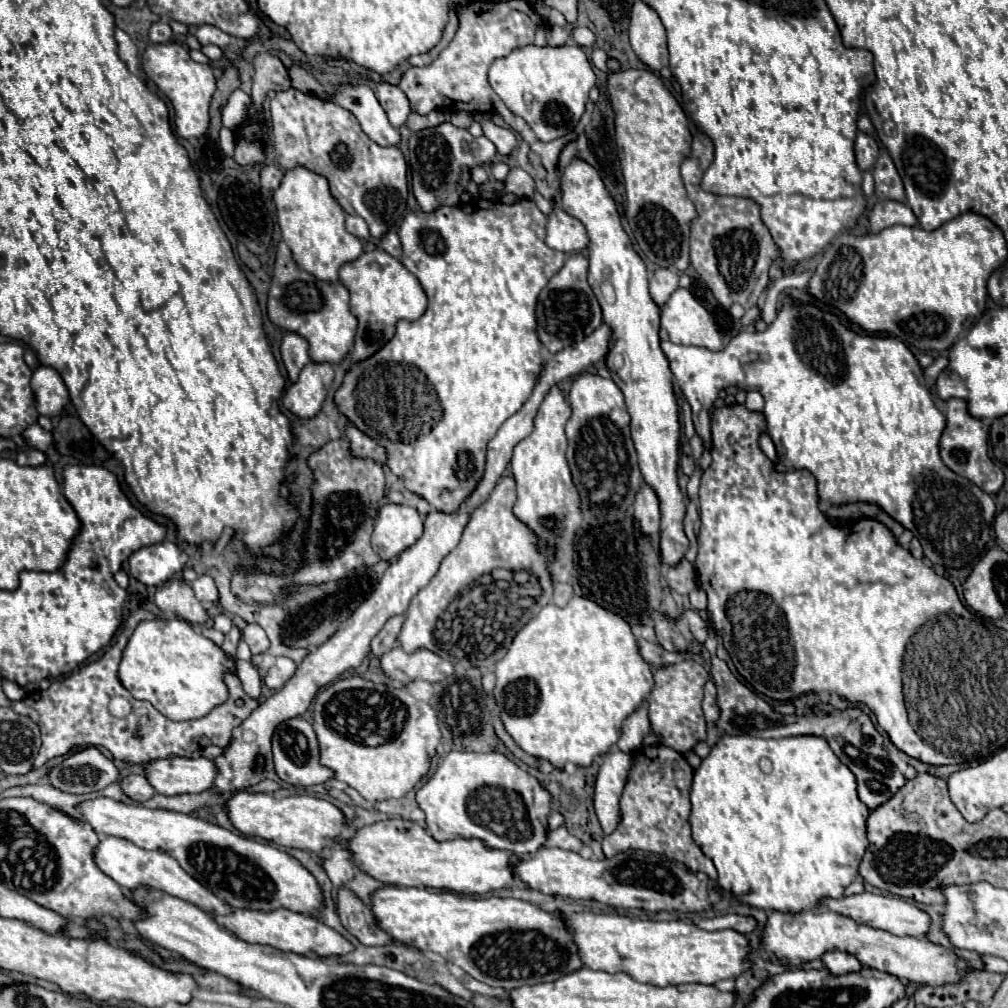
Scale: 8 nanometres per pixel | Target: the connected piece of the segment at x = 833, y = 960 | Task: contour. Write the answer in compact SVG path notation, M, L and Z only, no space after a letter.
M825 952L821 956L821 960L833 976L843 976L847 972L859 972L861 970L861 962L847 952Z

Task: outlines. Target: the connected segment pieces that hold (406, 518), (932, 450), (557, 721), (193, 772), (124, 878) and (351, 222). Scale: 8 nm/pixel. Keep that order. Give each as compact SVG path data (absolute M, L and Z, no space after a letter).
M389 502L379 510L375 518L371 544L381 560L391 562L411 544L415 544L415 540L419 540L421 534L423 534L423 520L419 512L411 506Z
M789 298L783 300L783 308L777 314L775 322L765 330L765 332L741 332L737 334L723 352L711 352L707 348L697 348L697 346L683 346L683 344L673 344L673 342L661 342L661 350L669 360L669 368L681 388L681 392L685 394L687 402L691 404L693 410L693 424L697 434L703 438L705 448L711 446L711 426L709 426L709 408L713 406L717 394L729 386L737 386L743 388L745 392L757 390L763 400L765 400L765 422L767 422L767 434L771 436L775 448L777 448L777 456L781 460L781 464L785 468L803 468L809 470L819 484L819 498L821 500L829 500L833 506L841 506L841 504L849 504L849 502L867 502L867 504L875 504L879 506L883 512L887 512L893 520L897 520L903 528L911 530L913 536L921 542L923 546L923 556L925 562L931 566L943 566L943 568L963 568L979 558L975 556L983 556L987 542L993 538L993 518L995 518L995 500L993 496L985 494L977 484L969 486L969 480L951 472L939 456L939 438L941 432L945 428L945 416L935 408L931 392L919 382L919 374L915 374L913 364L917 362L915 356L907 350L907 346L897 340L897 338L879 338L879 336L861 336L851 332L849 328L845 328L837 316L823 312L815 306L799 306L799 304L791 304Z
M573 596L565 608L557 608L555 604L545 606L539 612L537 618L533 618L531 622L527 622L523 626L523 630L515 636L511 648L507 650L507 656L503 660L499 660L499 664L495 666L495 676L497 676L497 680L495 680L493 696L495 696L495 702L499 706L499 712L501 712L501 720L503 720L505 730L517 742L517 746L521 750L525 750L527 754L531 754L535 758L549 760L557 770L563 770L563 766L567 762L573 762L577 766L591 766L597 756L603 756L619 740L623 720L627 716L631 716L643 704L643 700L649 696L649 692L653 688L651 666L641 658L639 648L637 648L637 640L635 640L635 636L631 632L631 626L625 620L621 620L617 614L613 614L613 612L597 606L595 602L591 602L587 598L577 598L577 596Z
M165 758L155 760L145 766L145 776L149 784L165 794L199 794L215 784L217 768L213 760L201 758Z
M105 836L99 840L95 852L93 852L95 864L99 866L99 870L103 870L107 876L111 876L119 886L123 886L125 890L137 888L141 884L149 886L149 888L157 888L161 892L167 892L175 898L187 900L195 906L199 906L205 912L217 912L217 914L227 914L231 912L231 906L227 906L223 900L219 900L213 892L209 892L205 886L201 886L195 878L191 878L179 864L175 858L171 858L167 852L163 850L145 850L139 848L135 844L131 844L129 840L123 838L115 838L115 836Z
M347 216L345 218L345 226L347 226L347 232L351 232L353 236L361 238L361 240L369 240L369 228L365 224L365 220L361 216Z

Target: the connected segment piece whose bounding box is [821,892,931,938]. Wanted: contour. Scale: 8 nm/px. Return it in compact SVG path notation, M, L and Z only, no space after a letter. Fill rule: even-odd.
M863 892L863 894L855 894L855 896L845 896L845 898L839 898L839 900L827 898L827 900L823 900L821 906L829 908L837 914L851 916L859 924L881 928L881 930L887 930L887 932L897 934L897 936L909 934L909 936L915 936L915 938L925 938L925 934L929 932L929 926L931 926L931 918L925 910L921 910L915 904L911 904L909 900L897 898L897 896L881 896L881 894Z

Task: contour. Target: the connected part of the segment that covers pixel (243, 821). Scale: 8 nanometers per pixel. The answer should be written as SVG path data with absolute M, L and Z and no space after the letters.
M239 790L225 802L227 816L231 824L247 836L257 836L267 842L285 848L301 848L319 852L325 846L333 846L335 838L347 826L343 812L327 800L319 800L313 796L289 796L289 798L275 798L269 794L245 792Z

